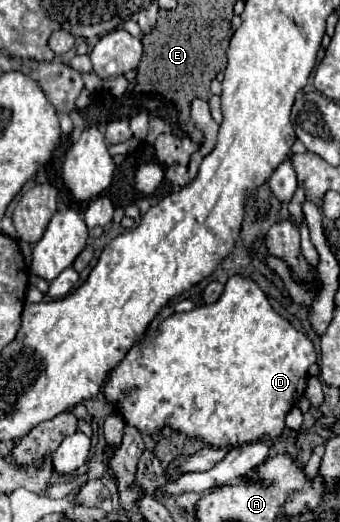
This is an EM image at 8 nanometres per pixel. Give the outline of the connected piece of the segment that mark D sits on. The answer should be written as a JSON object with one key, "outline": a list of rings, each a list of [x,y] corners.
{"outline":[[[232,276],[218,302],[172,314],[154,332],[148,332],[110,372],[102,392],[106,404],[116,406],[114,410],[126,424],[138,428],[142,434],[156,434],[162,426],[170,426],[210,446],[234,448],[246,442],[282,436],[286,430],[284,418],[296,398],[304,396],[308,368],[314,362],[316,350],[312,340],[300,334],[270,306],[256,282]]]}

